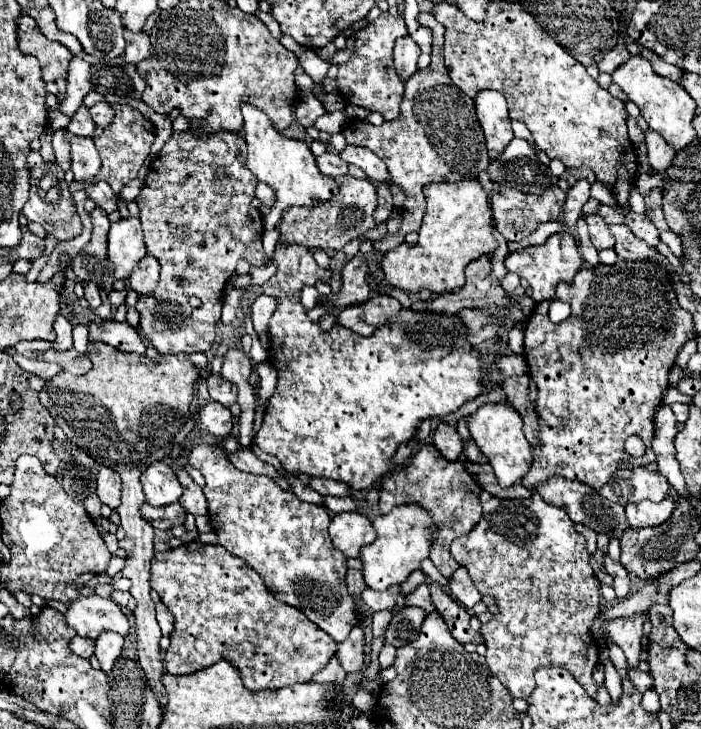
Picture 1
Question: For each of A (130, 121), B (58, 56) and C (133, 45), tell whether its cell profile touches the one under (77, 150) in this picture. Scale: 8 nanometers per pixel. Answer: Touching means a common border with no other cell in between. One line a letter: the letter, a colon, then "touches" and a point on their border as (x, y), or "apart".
A: touches (98, 156)
B: apart
C: apart

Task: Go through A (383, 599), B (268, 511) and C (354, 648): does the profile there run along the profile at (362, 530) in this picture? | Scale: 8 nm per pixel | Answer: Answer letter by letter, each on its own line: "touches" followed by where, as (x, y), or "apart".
A: apart
B: touches (332, 541)
C: apart

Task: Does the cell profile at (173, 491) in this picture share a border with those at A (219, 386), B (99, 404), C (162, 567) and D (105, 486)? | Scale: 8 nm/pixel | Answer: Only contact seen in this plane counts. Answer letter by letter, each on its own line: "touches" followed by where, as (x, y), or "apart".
A: apart
B: touches (140, 477)
C: apart
D: apart

